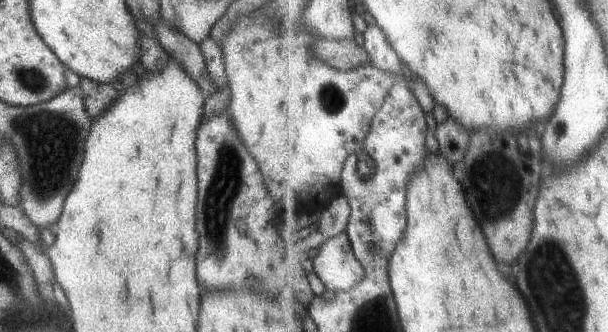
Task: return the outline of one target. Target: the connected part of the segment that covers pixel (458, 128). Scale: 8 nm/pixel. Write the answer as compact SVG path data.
M450 118L438 126L438 141L444 158L452 164L458 164L470 148L470 132L460 120Z

